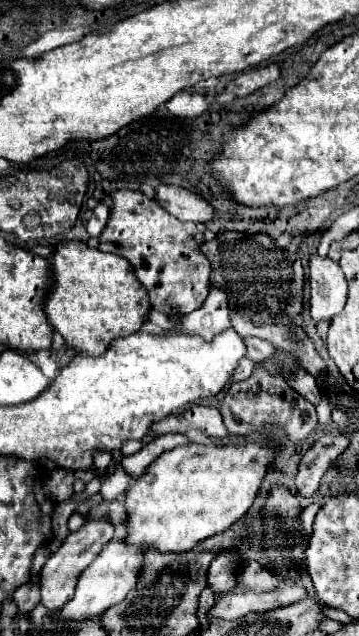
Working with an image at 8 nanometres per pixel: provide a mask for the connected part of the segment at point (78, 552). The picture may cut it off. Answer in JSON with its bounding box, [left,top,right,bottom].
[39,517,113,611]

